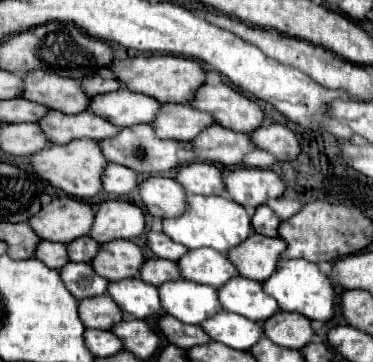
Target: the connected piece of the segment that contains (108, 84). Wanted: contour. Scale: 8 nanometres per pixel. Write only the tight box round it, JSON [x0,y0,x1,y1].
[82,75,122,95]

